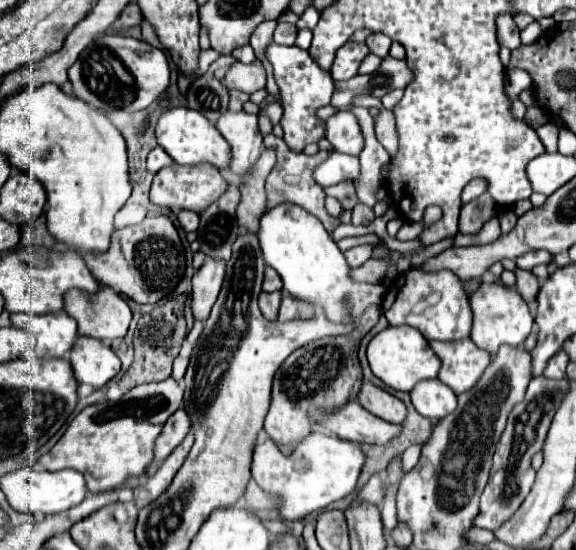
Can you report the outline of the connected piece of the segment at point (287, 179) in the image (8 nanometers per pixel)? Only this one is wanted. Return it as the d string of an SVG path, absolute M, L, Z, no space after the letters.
M267 134L267 136L265 136L265 146L273 146L275 152L277 152L277 164L273 166L273 170L271 170L271 174L267 176L267 182L265 182L267 208L273 208L273 206L279 204L279 202L299 204L299 206L303 206L305 210L309 210L313 216L317 216L317 218L323 222L323 226L325 226L327 232L333 232L333 230L341 224L341 220L335 218L335 216L331 216L331 214L327 214L327 210L325 210L325 192L323 192L323 188L321 188L321 186L315 182L315 178L313 178L313 170L327 158L327 152L321 150L321 152L315 154L315 156L295 154L295 152L291 152L291 150L287 148L287 144L285 144L281 138L277 138L277 136L273 136L273 134Z

